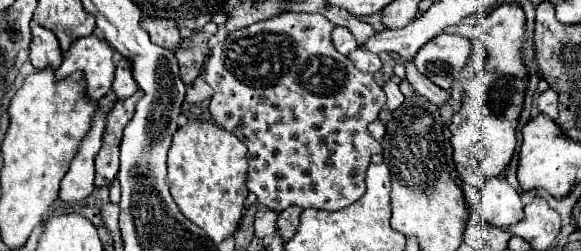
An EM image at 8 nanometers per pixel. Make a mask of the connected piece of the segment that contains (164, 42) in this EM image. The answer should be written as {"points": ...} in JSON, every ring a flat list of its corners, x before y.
{"points":[[145,18,143,28,149,32,151,40,167,50,177,50,181,44,181,34,173,20,161,20,161,18]]}

